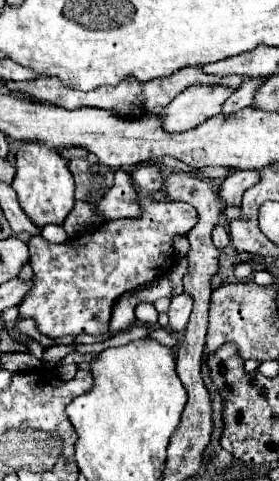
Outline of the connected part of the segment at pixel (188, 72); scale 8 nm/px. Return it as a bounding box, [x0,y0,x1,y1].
[142,67,242,111]

